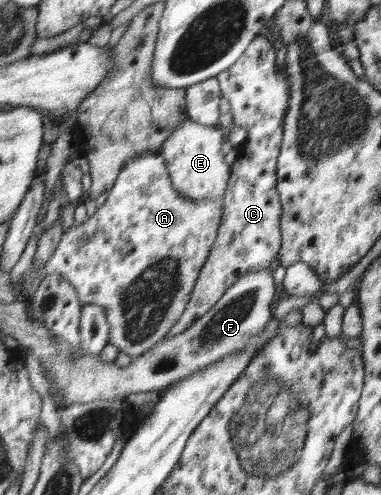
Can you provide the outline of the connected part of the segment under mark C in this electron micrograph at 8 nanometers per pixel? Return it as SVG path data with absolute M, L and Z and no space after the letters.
M265 36L253 40L253 49L237 60L229 73L221 72L218 79L222 97L229 100L232 126L241 126L248 131L240 145L237 159L233 163L233 177L229 179L224 193L224 217L217 233L216 244L211 249L208 261L198 277L192 293L188 311L166 338L187 331L220 300L220 297L253 271L267 269L281 247L279 215L283 215L283 203L279 203L279 192L275 188L277 149L282 148L285 115L289 109L288 77L286 71L277 67L275 51Z

